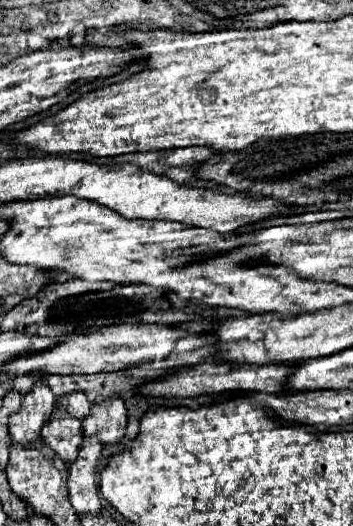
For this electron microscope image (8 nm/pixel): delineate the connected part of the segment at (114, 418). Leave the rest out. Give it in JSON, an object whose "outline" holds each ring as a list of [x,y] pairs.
{"outline":[[[119,395],[105,397],[91,405],[89,417],[83,419],[83,435],[97,437],[103,445],[117,445],[127,429],[127,409]]]}

